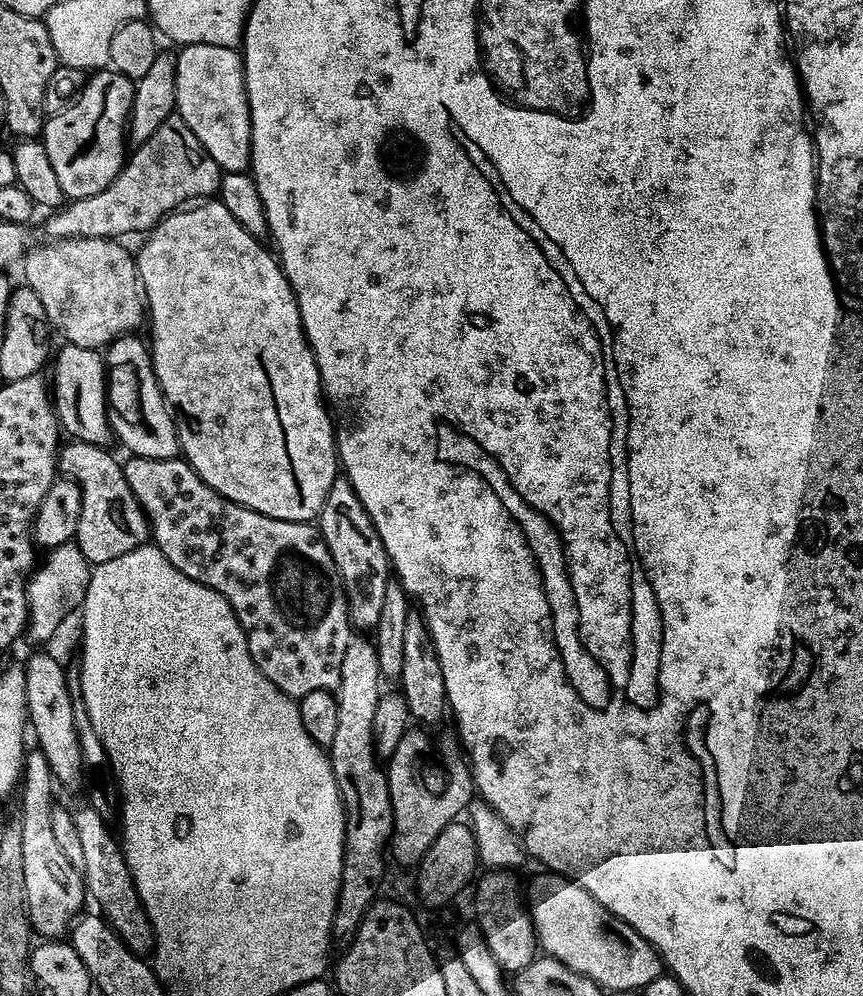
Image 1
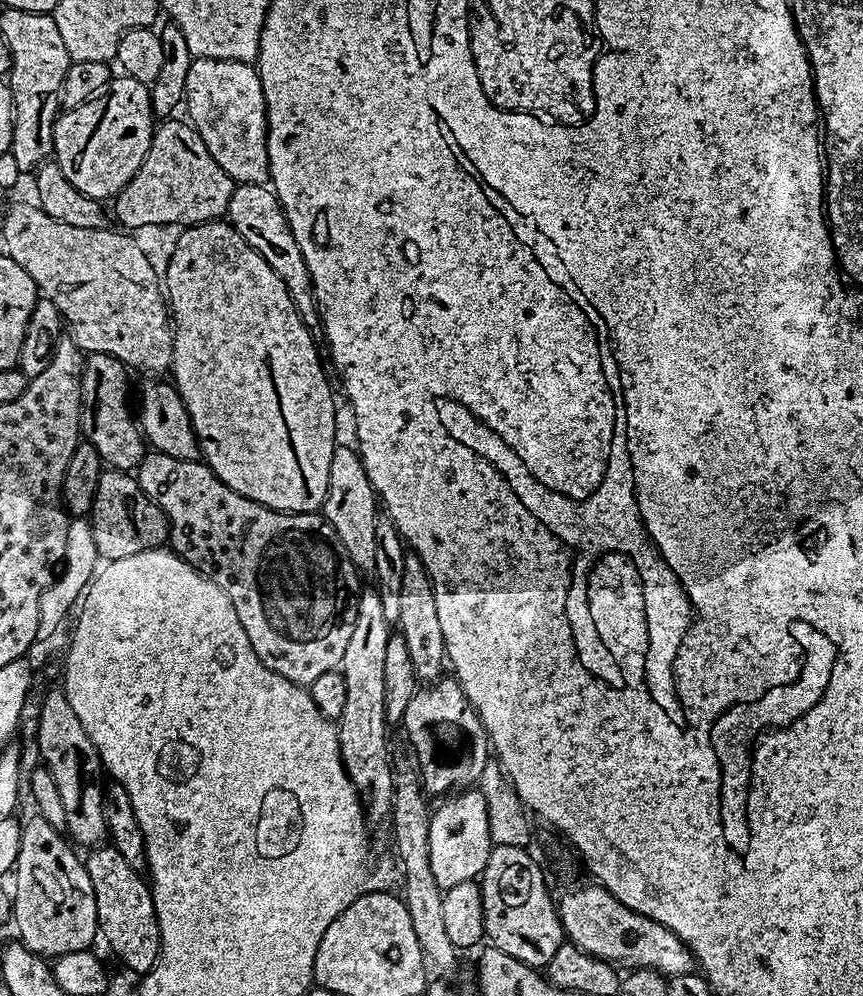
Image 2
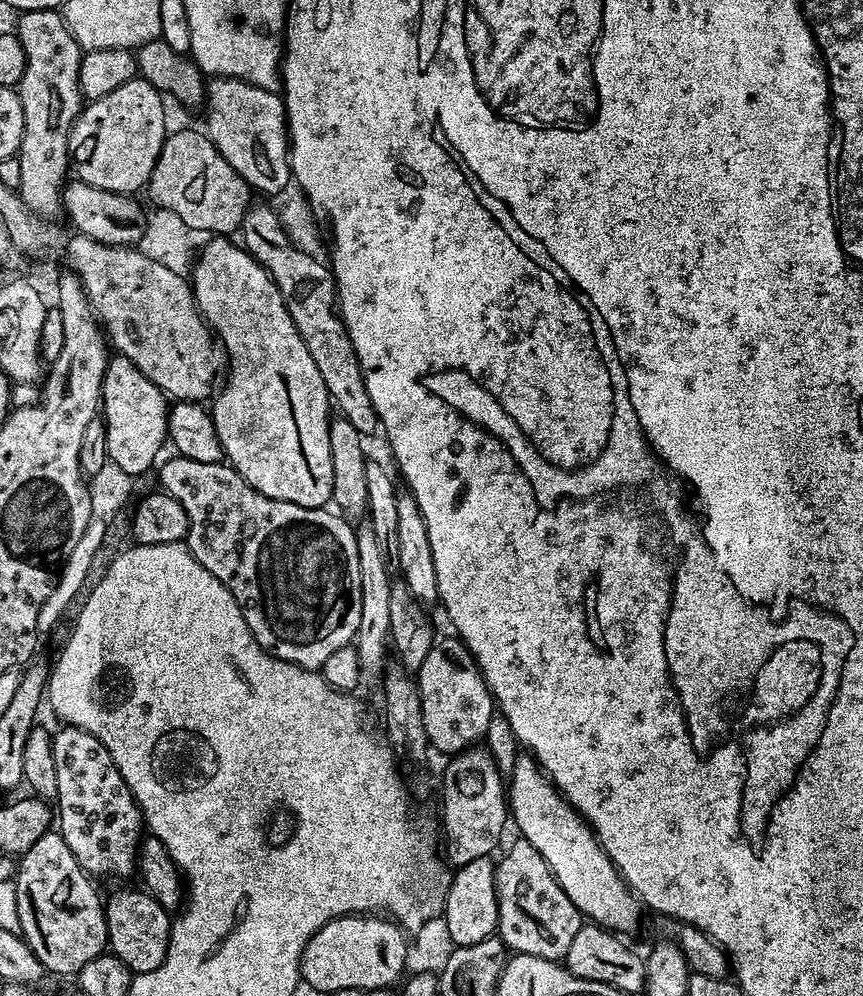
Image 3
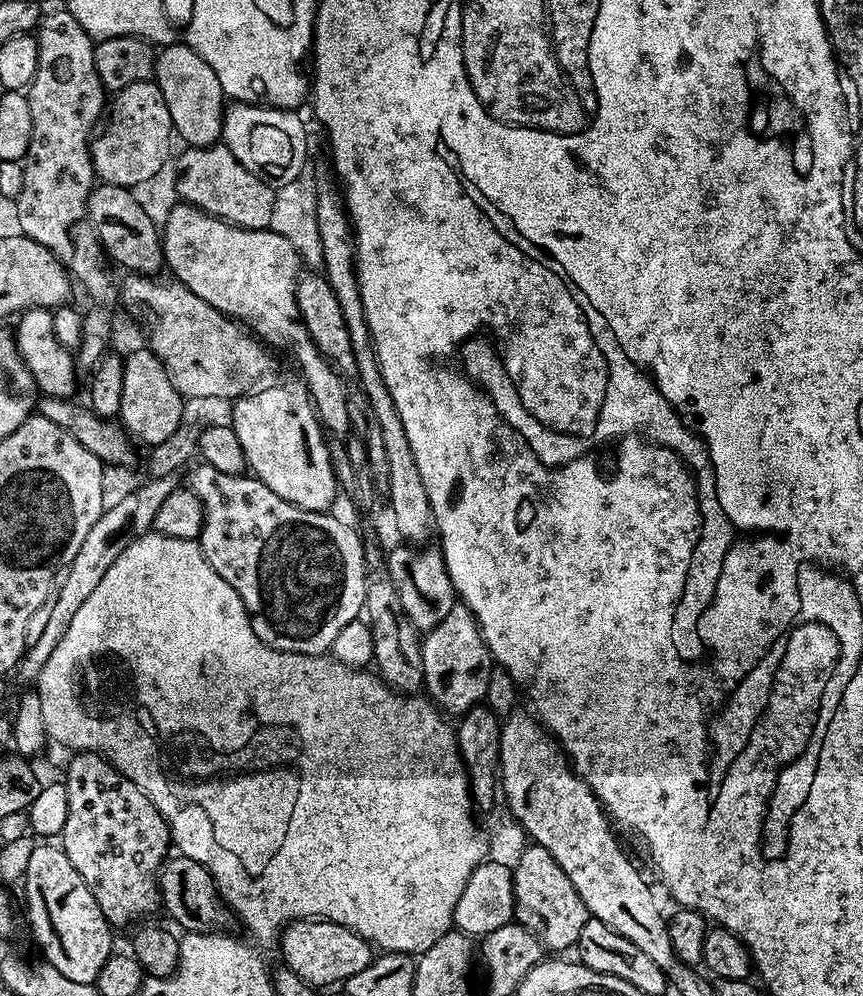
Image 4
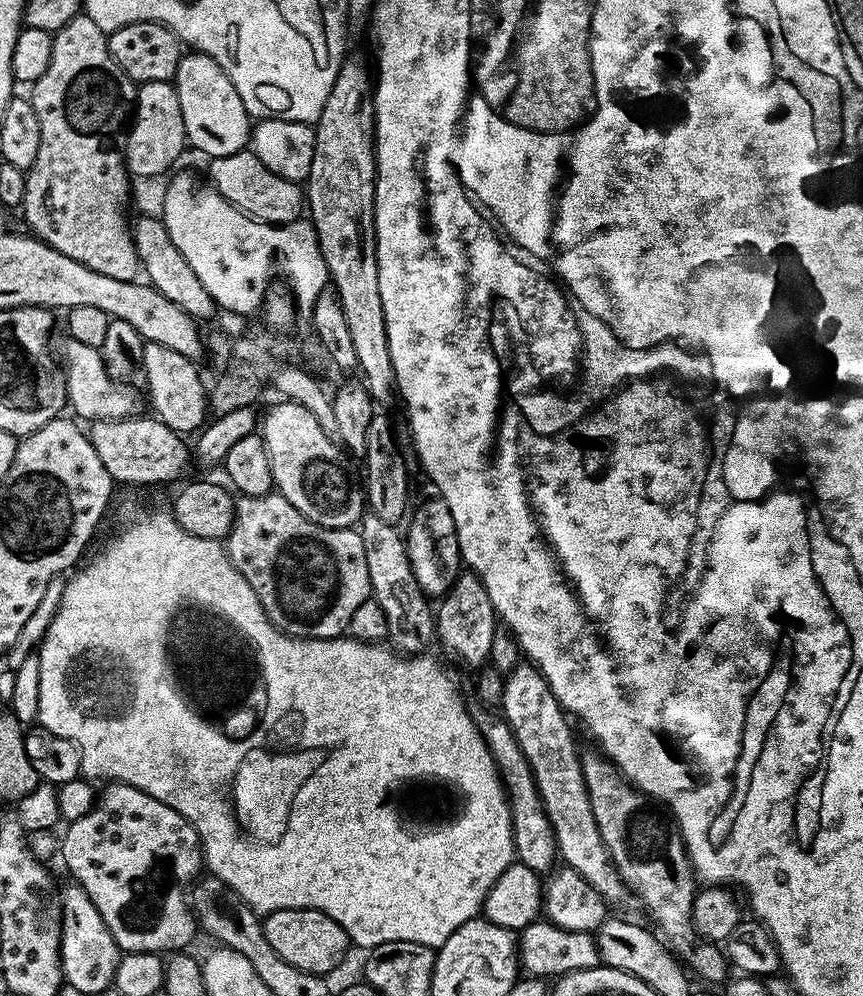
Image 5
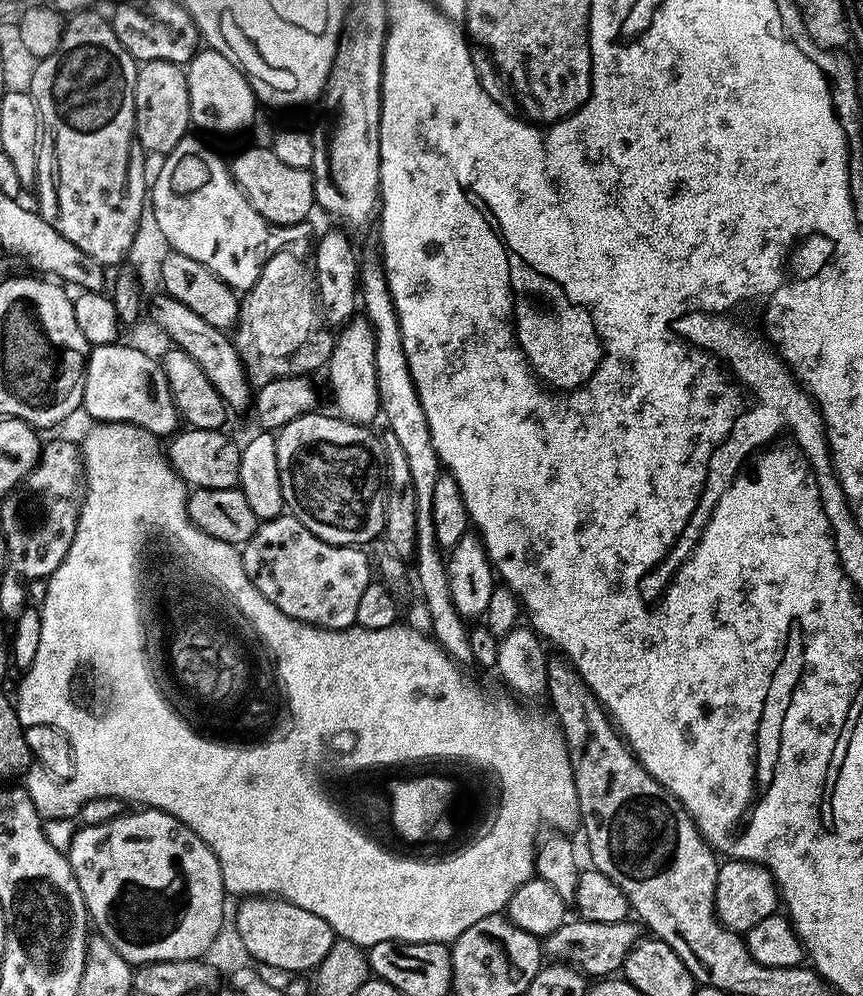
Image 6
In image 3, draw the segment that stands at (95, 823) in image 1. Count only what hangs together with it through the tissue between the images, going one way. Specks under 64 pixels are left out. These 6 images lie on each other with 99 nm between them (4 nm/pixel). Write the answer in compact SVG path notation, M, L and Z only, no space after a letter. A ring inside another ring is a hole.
M135 887L120 888L117 892L110 893L109 896L106 896L106 903L104 904L104 917L108 923L108 948L111 955L117 956L133 974L158 970L158 966L162 966L162 962L168 953L173 921L169 909L163 908L149 892L144 891L143 887Z

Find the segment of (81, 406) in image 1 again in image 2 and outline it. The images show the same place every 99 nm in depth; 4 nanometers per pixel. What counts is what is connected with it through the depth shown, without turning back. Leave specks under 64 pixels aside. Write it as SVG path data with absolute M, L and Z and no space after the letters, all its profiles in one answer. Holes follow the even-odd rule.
M92 354L87 357L81 373L81 393L84 409L81 411L81 431L97 448L103 463L109 469L131 473L139 468L146 455L146 441L135 415L130 416L126 406L128 370L114 356Z

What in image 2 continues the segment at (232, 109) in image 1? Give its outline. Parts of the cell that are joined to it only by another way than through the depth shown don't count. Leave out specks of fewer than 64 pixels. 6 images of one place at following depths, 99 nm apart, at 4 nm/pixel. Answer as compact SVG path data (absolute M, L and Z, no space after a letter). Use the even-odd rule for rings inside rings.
M195 57L186 74L184 91L186 108L193 128L202 138L206 150L226 170L228 177L236 184L262 184L269 179L268 175L268 111L264 101L264 91L260 73L252 64L243 64L237 60L219 60L218 58Z

